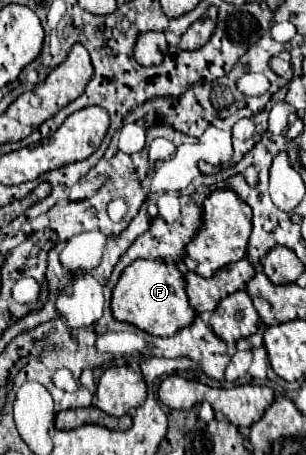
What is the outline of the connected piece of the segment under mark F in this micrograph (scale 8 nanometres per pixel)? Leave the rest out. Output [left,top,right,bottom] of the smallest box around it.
[111,259,195,337]

